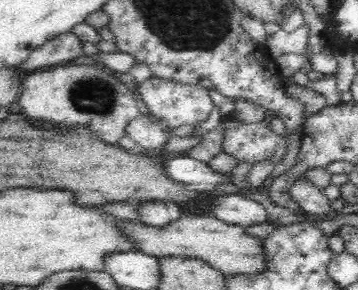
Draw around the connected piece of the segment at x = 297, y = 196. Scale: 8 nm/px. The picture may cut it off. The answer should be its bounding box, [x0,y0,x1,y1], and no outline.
[287,171,339,219]

